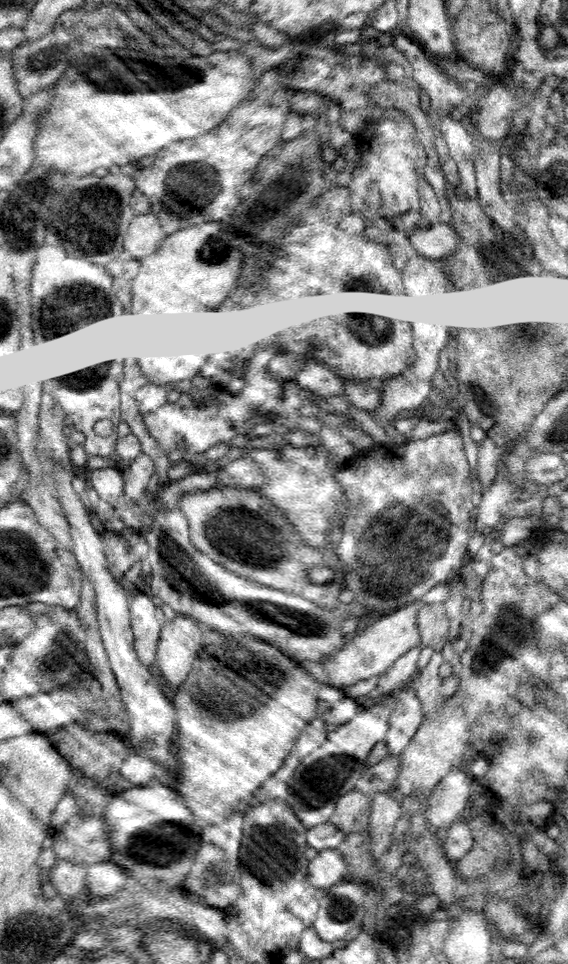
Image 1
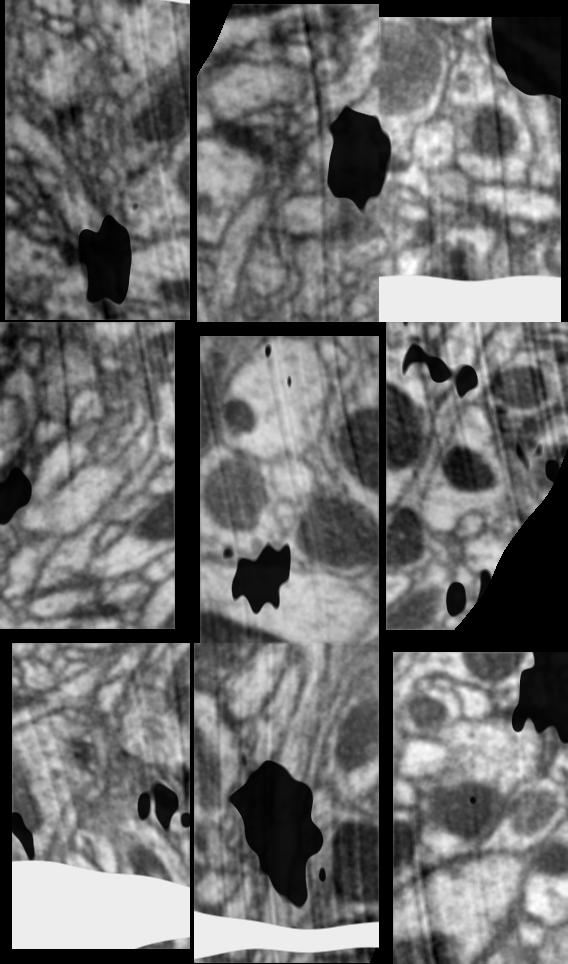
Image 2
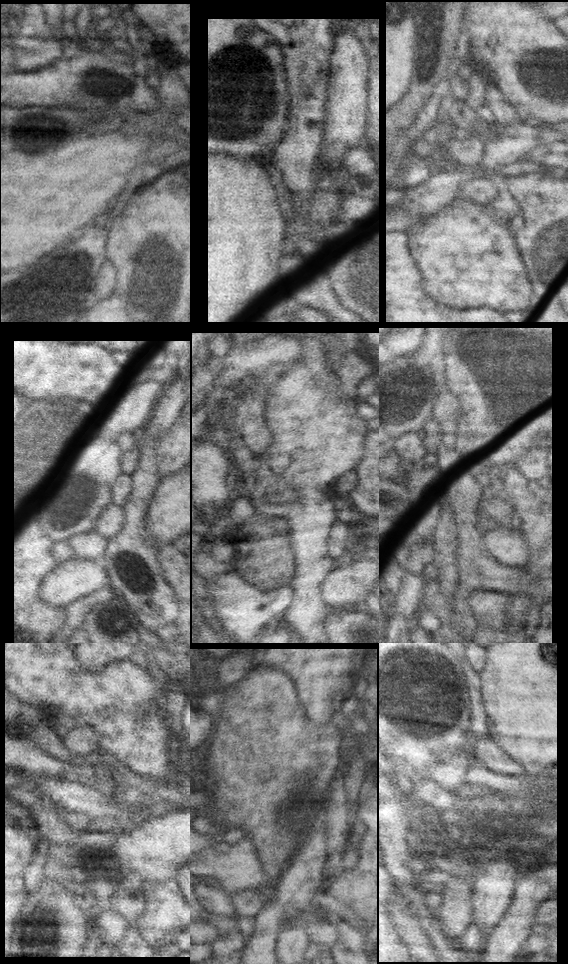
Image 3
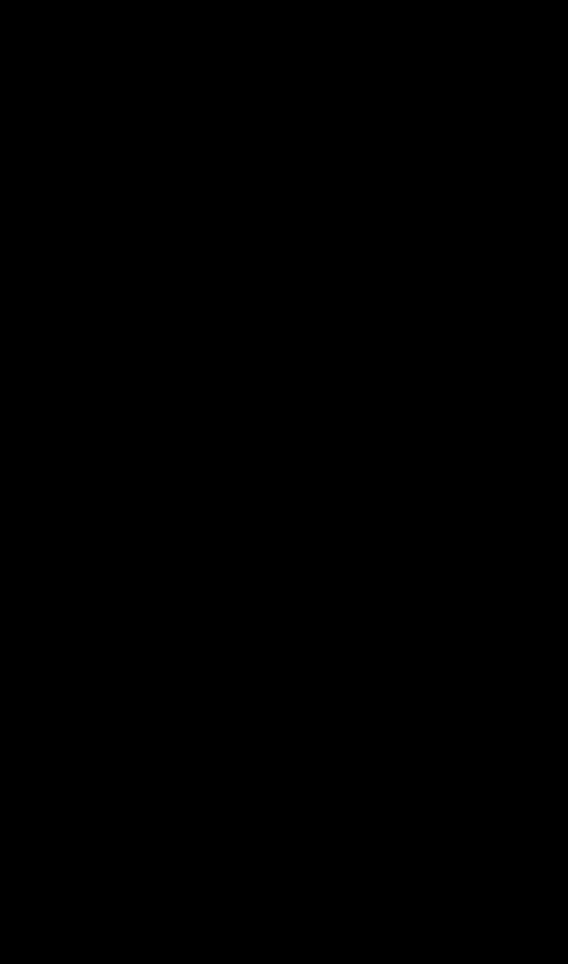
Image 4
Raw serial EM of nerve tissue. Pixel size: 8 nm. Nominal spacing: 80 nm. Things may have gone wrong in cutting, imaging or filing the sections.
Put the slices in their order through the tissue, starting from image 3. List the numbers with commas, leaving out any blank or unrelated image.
3, 2, 1

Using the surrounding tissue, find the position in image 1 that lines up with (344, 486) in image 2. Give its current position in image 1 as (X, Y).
(96, 264)

